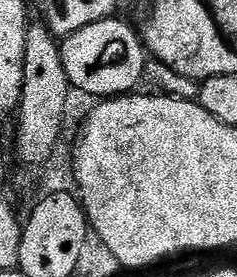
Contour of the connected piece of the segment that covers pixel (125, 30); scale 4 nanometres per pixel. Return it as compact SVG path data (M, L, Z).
M113 16L86 24L60 42L62 68L66 68L68 85L73 91L93 94L93 99L107 100L133 93L144 77L146 51L141 35L123 22L123 17Z

